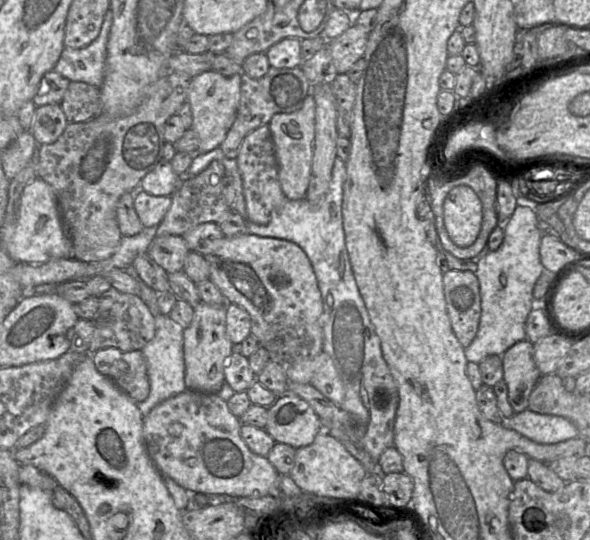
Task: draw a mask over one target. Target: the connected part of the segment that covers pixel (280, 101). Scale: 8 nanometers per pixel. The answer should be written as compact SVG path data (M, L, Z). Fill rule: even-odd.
M270 67L268 72L259 79L253 79L242 72L237 115L224 141L219 146L224 155L230 159L236 159L240 145L249 133L268 124L275 114L298 111L311 91L312 85L301 67L288 69Z

